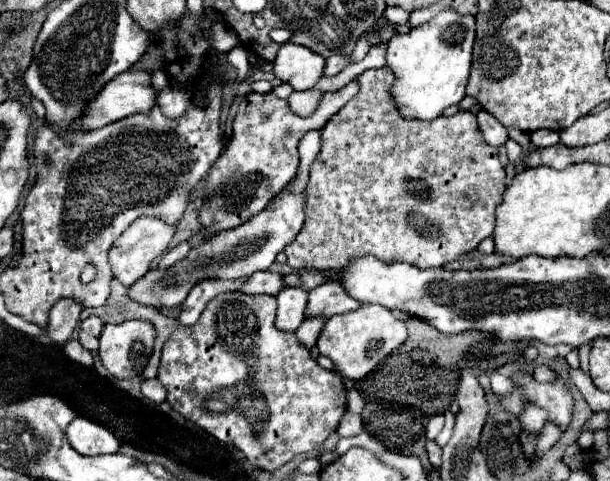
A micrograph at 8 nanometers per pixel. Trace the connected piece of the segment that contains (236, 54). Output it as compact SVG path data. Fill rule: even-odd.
M234 47L234 49L226 55L226 61L240 71L240 77L246 75L246 71L248 71L248 53L246 53L244 47Z

